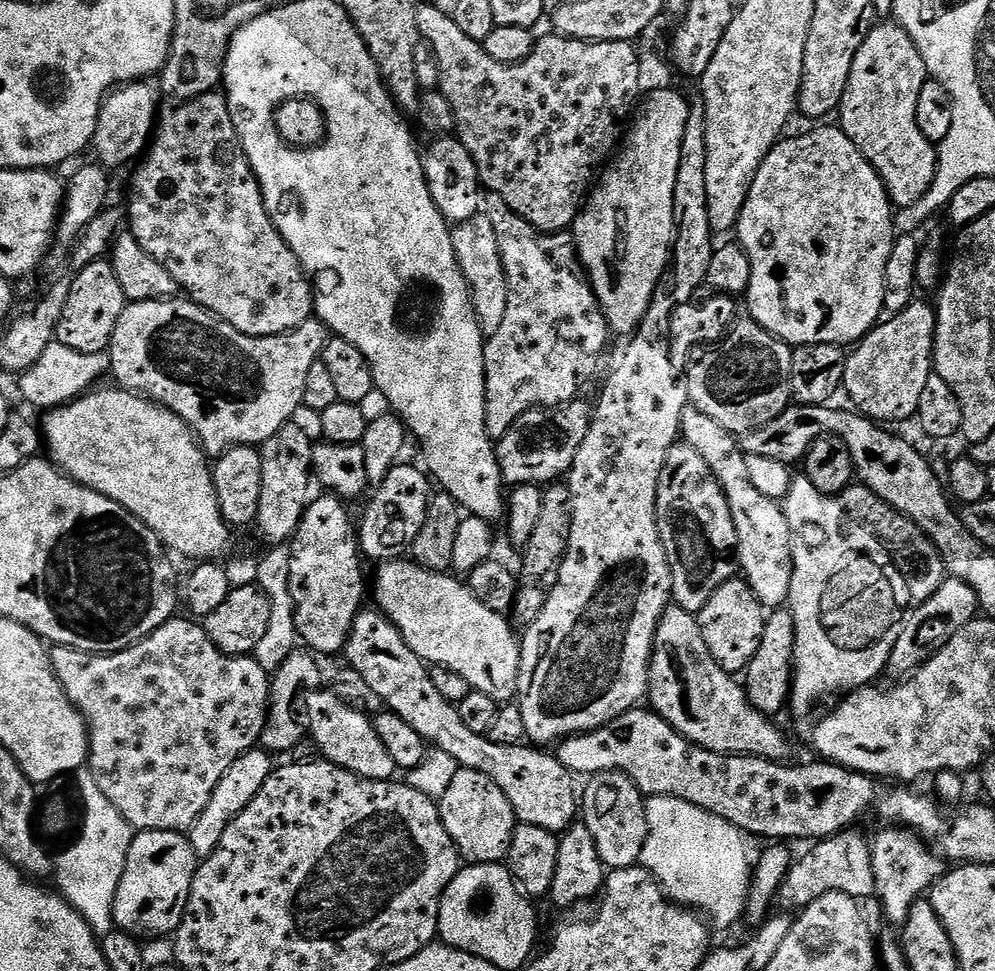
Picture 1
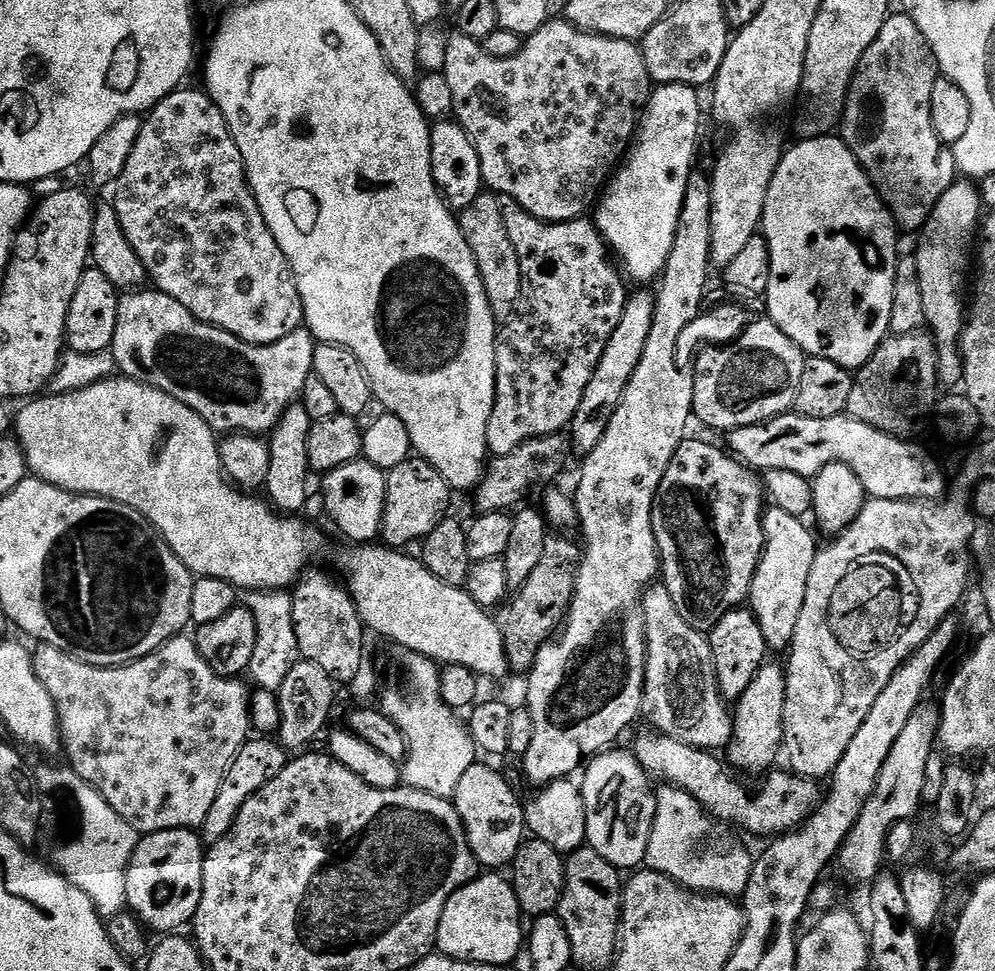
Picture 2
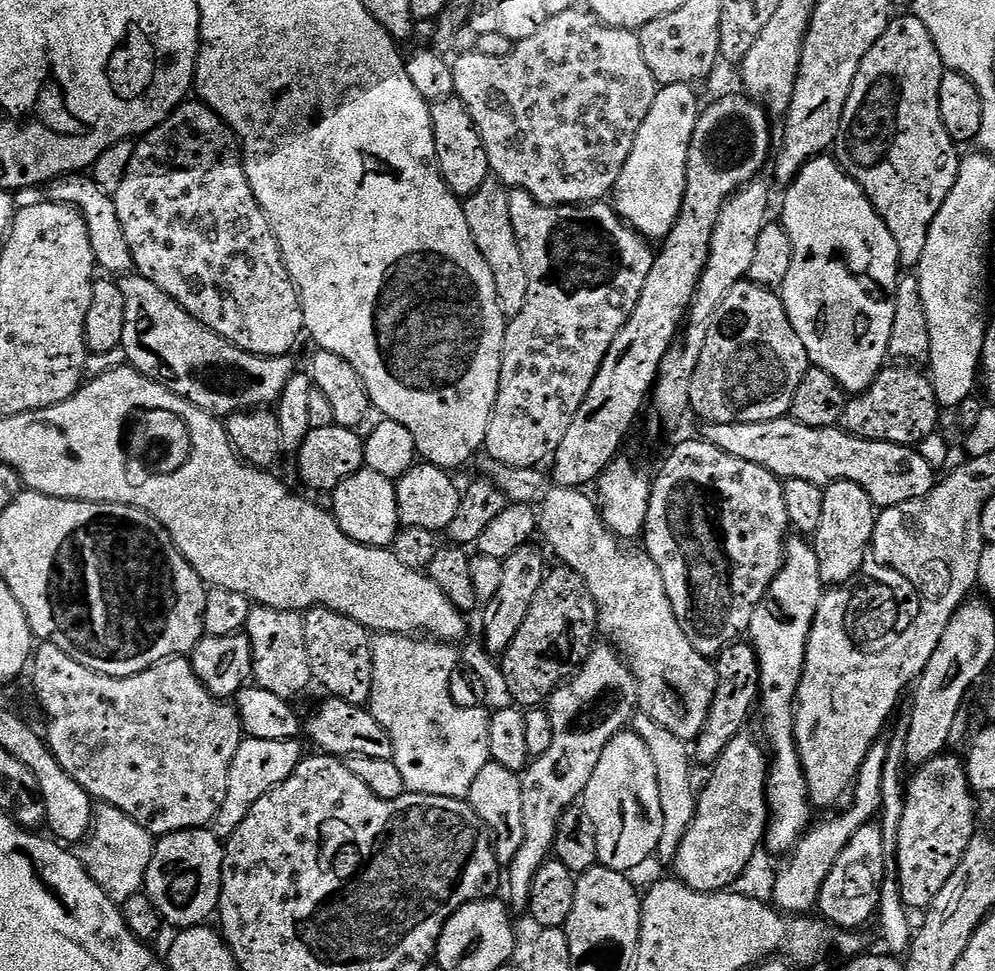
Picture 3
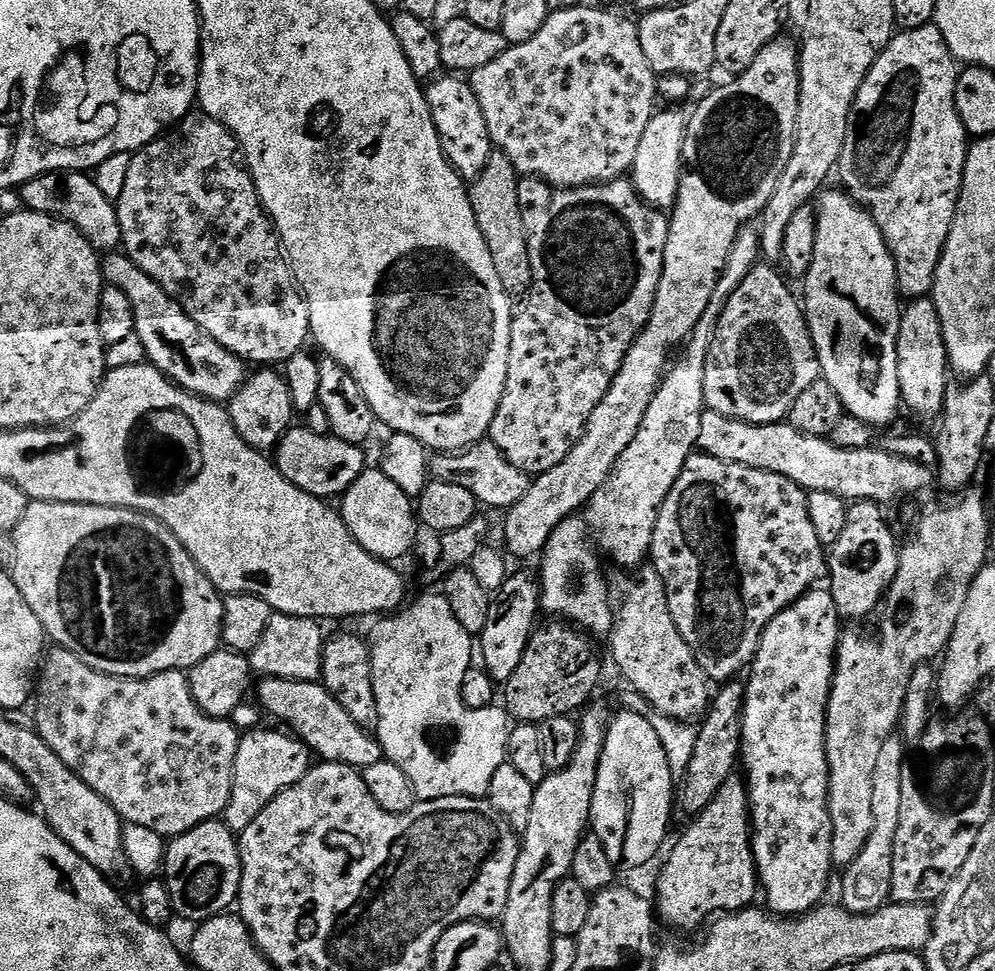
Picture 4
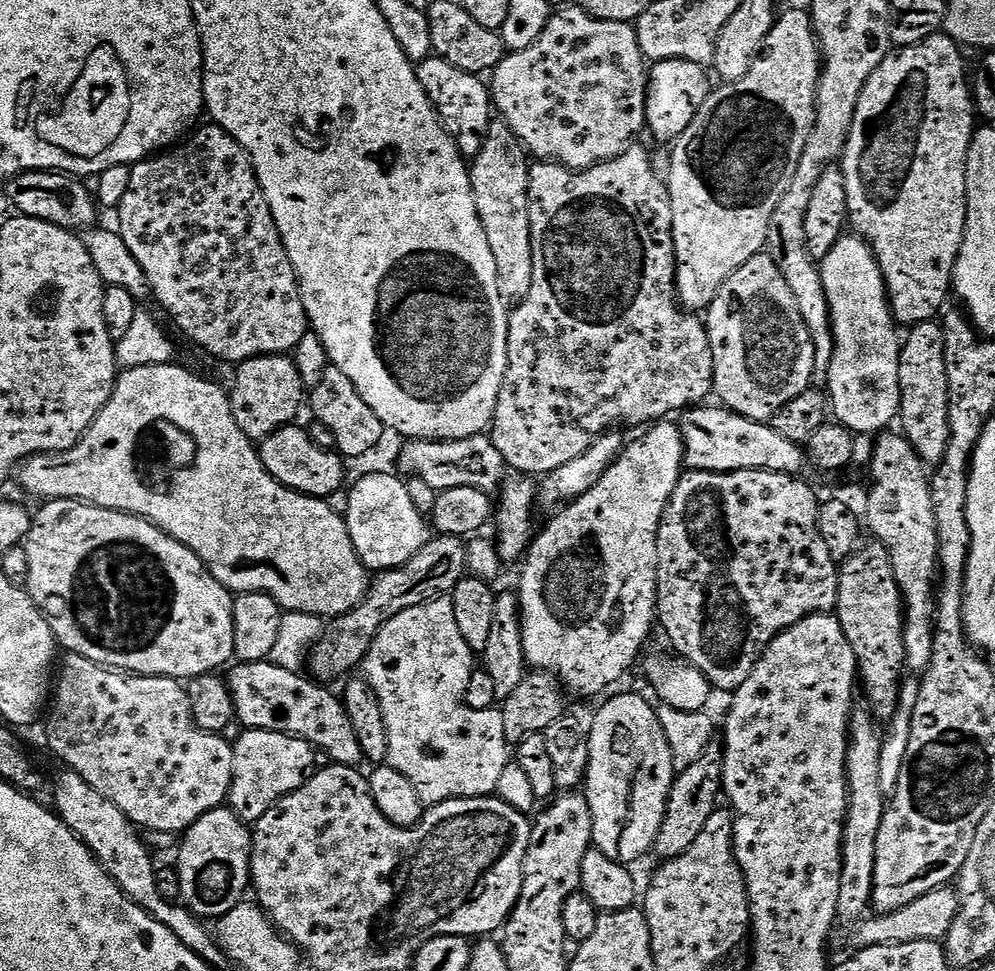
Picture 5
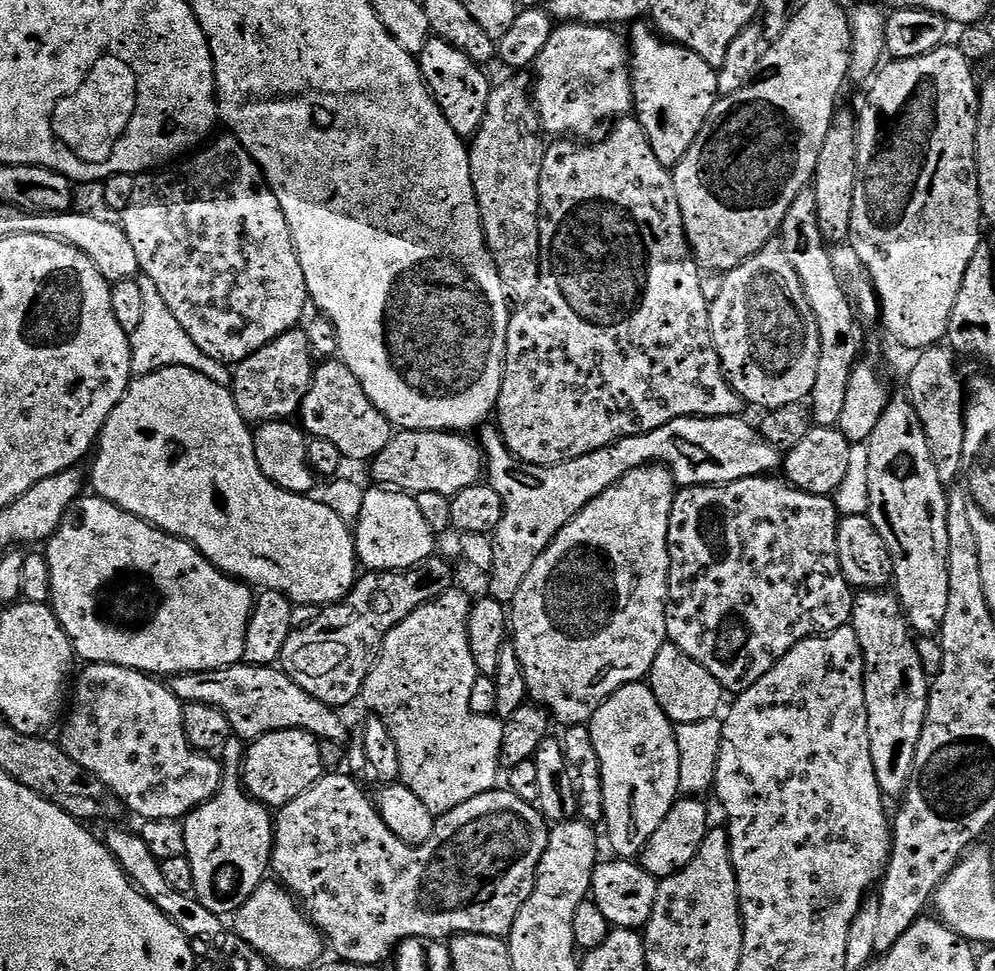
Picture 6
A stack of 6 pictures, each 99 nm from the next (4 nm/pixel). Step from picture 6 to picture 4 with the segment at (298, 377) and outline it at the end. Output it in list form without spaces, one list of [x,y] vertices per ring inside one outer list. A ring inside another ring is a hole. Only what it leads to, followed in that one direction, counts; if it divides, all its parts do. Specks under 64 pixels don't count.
[[[264,366],[247,377],[241,388],[236,391],[227,405],[228,417],[232,420],[234,430],[250,447],[268,454],[275,449],[280,440],[293,427],[296,407],[290,398],[290,386],[285,382],[283,375],[271,367]]]

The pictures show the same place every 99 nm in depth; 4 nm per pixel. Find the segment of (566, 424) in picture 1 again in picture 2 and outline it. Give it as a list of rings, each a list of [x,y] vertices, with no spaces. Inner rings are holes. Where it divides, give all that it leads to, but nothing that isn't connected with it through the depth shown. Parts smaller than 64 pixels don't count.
[[[567,435],[543,436],[526,442],[505,456],[497,456],[487,465],[483,480],[478,485],[476,512],[508,512],[516,510],[539,484],[551,485],[564,472],[568,459],[574,456],[574,445]]]

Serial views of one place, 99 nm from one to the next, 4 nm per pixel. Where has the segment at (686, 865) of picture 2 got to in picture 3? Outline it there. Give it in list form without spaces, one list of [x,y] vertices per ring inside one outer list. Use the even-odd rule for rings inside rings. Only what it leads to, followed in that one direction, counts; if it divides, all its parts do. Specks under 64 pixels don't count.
[[[637,711],[630,725],[631,731],[637,732],[646,742],[646,748],[650,750],[650,756],[654,758],[654,770],[658,774],[658,798],[662,798],[662,814],[664,815],[664,835],[670,841],[679,842],[688,829],[688,821],[696,813],[697,789],[692,789],[692,764],[693,757],[690,748],[685,741],[678,738],[678,734],[670,734],[666,726],[658,726],[654,718],[650,718],[645,712]]]

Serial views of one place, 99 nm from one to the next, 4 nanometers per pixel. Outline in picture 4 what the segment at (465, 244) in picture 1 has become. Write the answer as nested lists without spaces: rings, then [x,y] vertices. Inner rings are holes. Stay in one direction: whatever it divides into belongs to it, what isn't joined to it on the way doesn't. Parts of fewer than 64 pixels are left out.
[[[493,151],[490,162],[486,162],[486,170],[477,180],[471,181],[470,195],[474,218],[478,222],[478,230],[482,230],[482,238],[486,238],[486,246],[490,246],[490,254],[494,258],[494,270],[498,270],[498,278],[502,278],[502,286],[509,297],[527,297],[532,289],[532,267],[528,253],[528,239],[524,215],[518,206],[518,186],[521,175],[516,171],[514,162],[505,152]]]

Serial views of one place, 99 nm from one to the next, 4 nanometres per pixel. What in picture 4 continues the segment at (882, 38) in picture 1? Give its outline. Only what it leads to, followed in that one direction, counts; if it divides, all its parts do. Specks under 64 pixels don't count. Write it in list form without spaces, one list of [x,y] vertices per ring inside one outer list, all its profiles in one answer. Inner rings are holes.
[[[931,22],[917,29],[900,30],[892,37],[882,50],[882,54],[870,66],[862,86],[852,103],[852,113],[848,119],[848,129],[846,130],[846,142],[842,146],[840,163],[838,165],[838,176],[844,179],[843,187],[849,196],[865,208],[874,218],[878,230],[882,230],[884,241],[888,243],[888,249],[892,252],[892,257],[896,263],[896,283],[900,289],[900,295],[904,298],[924,298],[932,291],[935,284],[935,271],[938,270],[939,260],[942,258],[946,238],[950,234],[950,226],[954,222],[954,214],[958,206],[960,197],[960,187],[964,177],[964,167],[970,147],[970,137],[968,131],[964,129],[962,118],[956,109],[956,78],[958,75],[958,61],[946,46],[946,38],[942,38],[942,30],[938,30],[936,23]]]

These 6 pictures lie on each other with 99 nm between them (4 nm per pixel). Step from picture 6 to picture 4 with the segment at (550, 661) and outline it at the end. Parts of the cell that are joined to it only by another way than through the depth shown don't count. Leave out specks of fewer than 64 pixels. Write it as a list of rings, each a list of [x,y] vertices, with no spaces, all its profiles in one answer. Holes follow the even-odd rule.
[[[752,226],[744,227],[730,250],[730,258],[720,273],[720,281],[710,298],[710,306],[706,306],[706,314],[698,318],[698,326],[694,326],[692,335],[683,345],[680,364],[673,363],[665,371],[660,388],[642,418],[642,426],[638,434],[634,434],[634,442],[622,450],[622,458],[618,458],[606,482],[602,482],[600,489],[584,505],[582,515],[569,516],[554,530],[554,534],[550,534],[538,560],[540,607],[552,615],[549,617],[559,618],[593,637],[607,637],[611,633],[614,604],[612,608],[608,584],[604,581],[600,556],[596,553],[592,536],[606,551],[612,552],[620,564],[640,566],[649,559],[658,510],[682,474],[686,458],[693,455],[700,442],[702,418],[706,411],[704,367],[720,315],[730,294],[738,290],[742,278],[750,274],[761,256],[759,231]]]

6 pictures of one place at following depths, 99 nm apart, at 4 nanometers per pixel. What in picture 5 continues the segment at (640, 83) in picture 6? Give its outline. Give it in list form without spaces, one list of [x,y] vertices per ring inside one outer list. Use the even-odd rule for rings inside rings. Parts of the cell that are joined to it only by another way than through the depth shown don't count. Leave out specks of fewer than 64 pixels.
[[[657,60],[651,65],[648,73],[648,102],[646,128],[660,140],[675,142],[694,122],[698,110],[706,102],[708,93],[713,91],[714,84],[708,81],[705,65],[686,62],[685,60]]]

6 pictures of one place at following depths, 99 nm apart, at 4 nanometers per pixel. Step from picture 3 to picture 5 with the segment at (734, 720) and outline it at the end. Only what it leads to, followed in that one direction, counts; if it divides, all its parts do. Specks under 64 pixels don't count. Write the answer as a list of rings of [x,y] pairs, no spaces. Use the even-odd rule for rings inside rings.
[[[713,742],[704,751],[702,758],[694,762],[694,766],[679,769],[676,779],[672,782],[666,814],[654,845],[655,855],[660,855],[661,861],[678,858],[678,854],[686,854],[686,850],[694,846],[698,834],[706,830],[706,822],[710,822],[710,814],[714,814],[721,803],[723,787],[724,750],[719,743]]]

